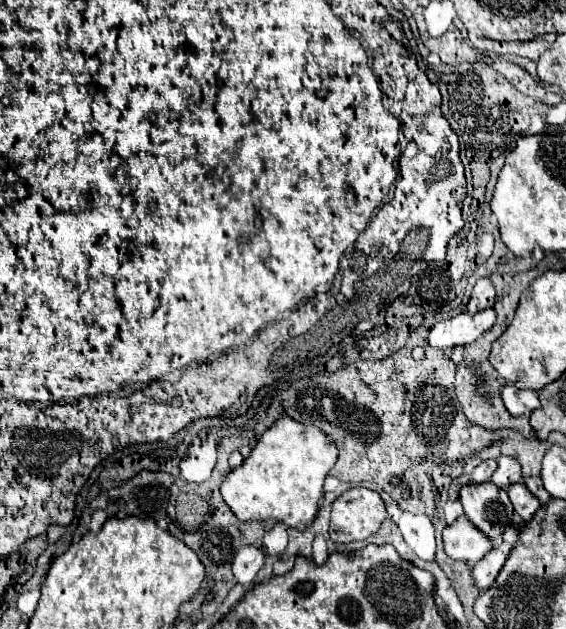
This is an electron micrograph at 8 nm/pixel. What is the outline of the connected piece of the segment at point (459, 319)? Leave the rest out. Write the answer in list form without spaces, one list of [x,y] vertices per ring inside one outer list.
[[[486,308],[478,314],[458,314],[444,322],[434,324],[428,334],[428,342],[434,348],[452,348],[460,344],[476,342],[484,332],[488,332],[496,322],[496,310]]]

